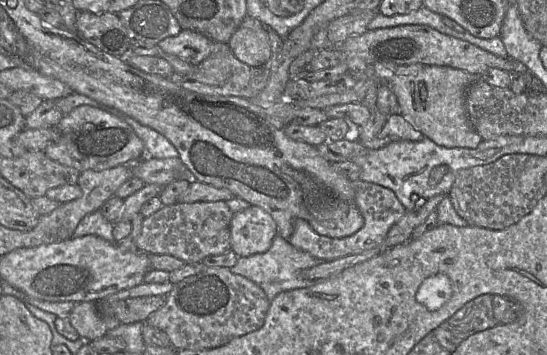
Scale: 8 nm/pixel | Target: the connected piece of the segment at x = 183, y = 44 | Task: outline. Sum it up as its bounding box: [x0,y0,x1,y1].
[157,29,213,66]

